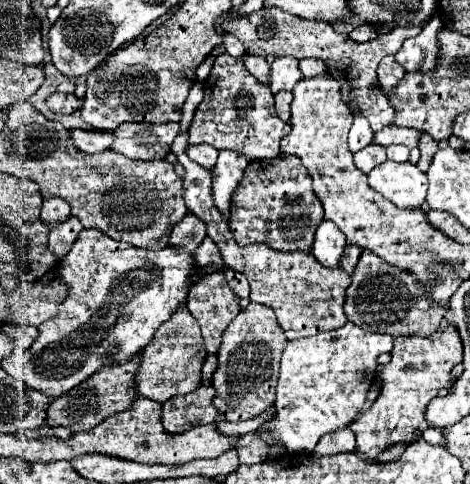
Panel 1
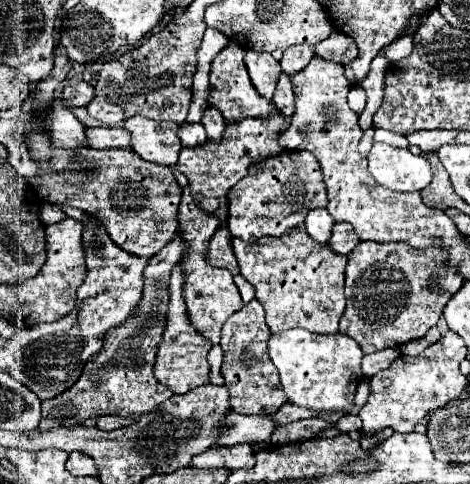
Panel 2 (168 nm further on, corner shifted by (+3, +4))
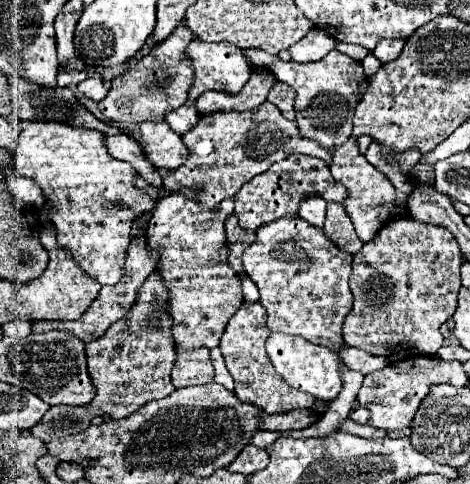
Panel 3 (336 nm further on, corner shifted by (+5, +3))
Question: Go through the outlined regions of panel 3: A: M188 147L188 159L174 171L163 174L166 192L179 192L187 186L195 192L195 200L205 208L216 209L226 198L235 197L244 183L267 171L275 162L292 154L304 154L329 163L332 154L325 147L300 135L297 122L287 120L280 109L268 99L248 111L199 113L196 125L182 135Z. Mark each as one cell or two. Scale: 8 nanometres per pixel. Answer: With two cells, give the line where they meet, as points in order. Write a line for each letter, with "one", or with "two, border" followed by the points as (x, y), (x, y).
A: one

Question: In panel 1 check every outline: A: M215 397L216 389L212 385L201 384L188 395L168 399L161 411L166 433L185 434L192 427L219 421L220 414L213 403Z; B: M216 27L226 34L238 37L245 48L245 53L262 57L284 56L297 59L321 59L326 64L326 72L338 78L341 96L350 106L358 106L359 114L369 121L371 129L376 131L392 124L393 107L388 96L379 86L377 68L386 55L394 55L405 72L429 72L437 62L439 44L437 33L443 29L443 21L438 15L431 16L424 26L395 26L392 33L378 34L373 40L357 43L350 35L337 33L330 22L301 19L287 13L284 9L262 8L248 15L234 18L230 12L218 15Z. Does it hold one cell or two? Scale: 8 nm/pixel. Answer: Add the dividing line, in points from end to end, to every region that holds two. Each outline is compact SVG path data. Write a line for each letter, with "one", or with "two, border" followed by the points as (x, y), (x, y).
A: one
B: two, border (423, 26), (416, 35), (409, 37), (394, 55)

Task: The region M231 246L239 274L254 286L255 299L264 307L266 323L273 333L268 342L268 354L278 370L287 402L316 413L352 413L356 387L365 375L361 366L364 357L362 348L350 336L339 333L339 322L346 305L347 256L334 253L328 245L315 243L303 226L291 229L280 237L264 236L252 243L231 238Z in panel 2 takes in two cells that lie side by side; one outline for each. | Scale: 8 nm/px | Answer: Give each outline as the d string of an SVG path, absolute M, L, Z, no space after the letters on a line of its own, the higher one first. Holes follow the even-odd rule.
M303 226L291 229L280 237L264 236L252 243L231 238L231 246L239 274L256 289L255 299L263 305L266 323L273 334L294 328L316 334L339 333L339 322L346 305L344 285L347 256L334 253L328 245L315 243Z
M294 328L270 336L268 354L278 370L287 402L316 413L352 413L356 387L365 375L361 366L364 352L350 336L342 333L316 334Z

